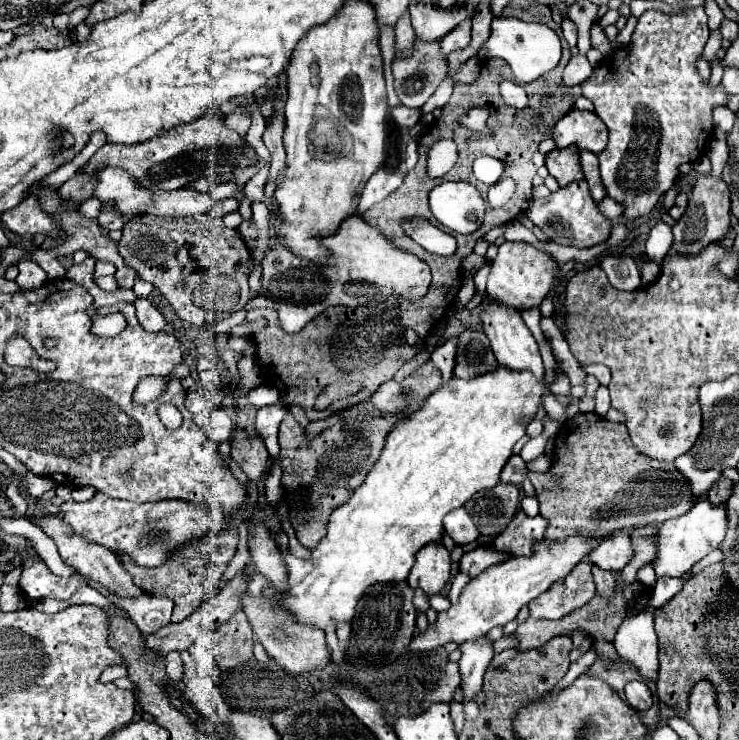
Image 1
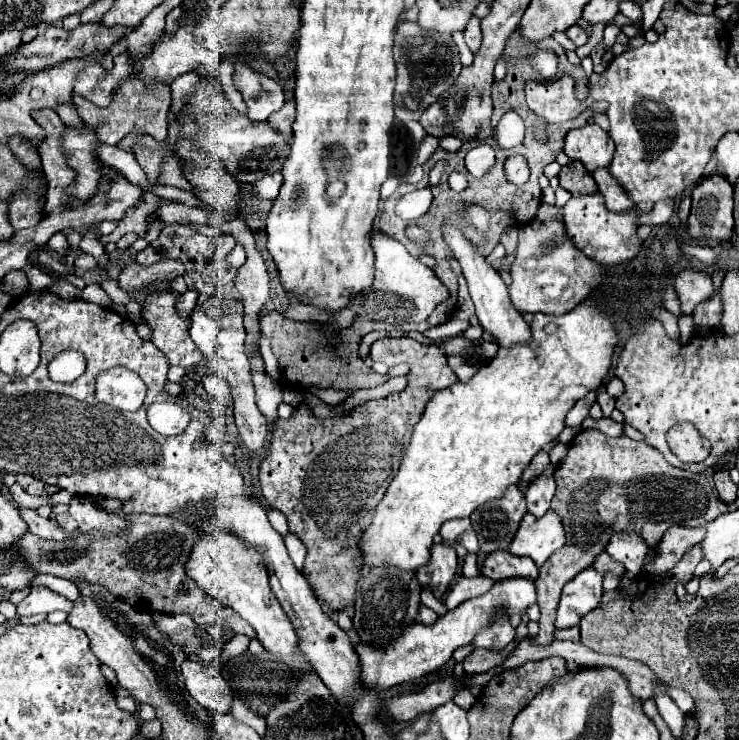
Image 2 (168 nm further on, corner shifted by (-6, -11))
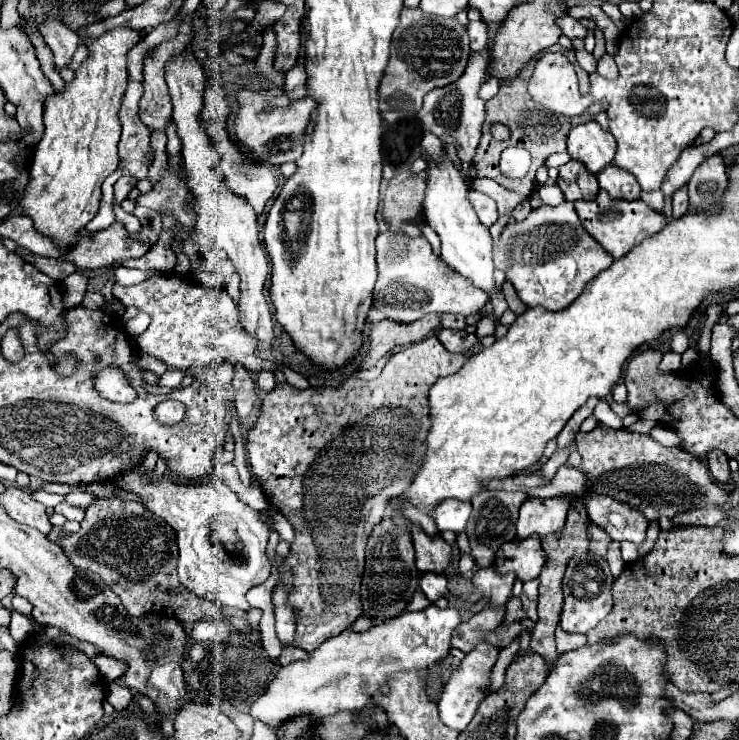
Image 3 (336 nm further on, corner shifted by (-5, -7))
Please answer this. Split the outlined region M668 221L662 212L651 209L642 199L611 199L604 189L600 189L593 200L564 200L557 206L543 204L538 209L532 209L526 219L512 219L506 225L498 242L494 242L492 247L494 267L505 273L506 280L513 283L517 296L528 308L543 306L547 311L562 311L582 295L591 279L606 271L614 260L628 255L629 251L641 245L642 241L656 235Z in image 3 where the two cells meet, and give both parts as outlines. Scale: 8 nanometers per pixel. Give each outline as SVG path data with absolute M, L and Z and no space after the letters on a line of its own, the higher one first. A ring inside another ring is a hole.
M604 189L598 191L596 199L575 201L574 208L587 233L589 233L614 260L621 259L621 257L628 255L631 249L641 245L642 241L648 237L656 235L669 221L662 212L651 209L640 198L637 199L637 201L615 200L611 199L611 196L608 195Z
M564 200L563 203L557 206L551 206L547 204L543 204L538 209L532 209L526 219L521 221L511 220L508 225L506 225L505 229L503 229L498 242L494 242L492 247L492 255L494 261L494 267L496 269L501 270L505 273L506 280L511 281L513 283L513 287L515 287L515 292L517 292L517 296L528 308L543 306L543 308L547 309L547 311L558 312L562 311L562 309L566 309L566 307L571 306L571 303L577 300L579 295L582 295L583 289L585 289L587 283L590 283L591 279L597 277L599 273L606 271L608 267L610 267L611 263L613 263L614 259L587 233L587 230L582 226L581 220L577 215L574 202Z

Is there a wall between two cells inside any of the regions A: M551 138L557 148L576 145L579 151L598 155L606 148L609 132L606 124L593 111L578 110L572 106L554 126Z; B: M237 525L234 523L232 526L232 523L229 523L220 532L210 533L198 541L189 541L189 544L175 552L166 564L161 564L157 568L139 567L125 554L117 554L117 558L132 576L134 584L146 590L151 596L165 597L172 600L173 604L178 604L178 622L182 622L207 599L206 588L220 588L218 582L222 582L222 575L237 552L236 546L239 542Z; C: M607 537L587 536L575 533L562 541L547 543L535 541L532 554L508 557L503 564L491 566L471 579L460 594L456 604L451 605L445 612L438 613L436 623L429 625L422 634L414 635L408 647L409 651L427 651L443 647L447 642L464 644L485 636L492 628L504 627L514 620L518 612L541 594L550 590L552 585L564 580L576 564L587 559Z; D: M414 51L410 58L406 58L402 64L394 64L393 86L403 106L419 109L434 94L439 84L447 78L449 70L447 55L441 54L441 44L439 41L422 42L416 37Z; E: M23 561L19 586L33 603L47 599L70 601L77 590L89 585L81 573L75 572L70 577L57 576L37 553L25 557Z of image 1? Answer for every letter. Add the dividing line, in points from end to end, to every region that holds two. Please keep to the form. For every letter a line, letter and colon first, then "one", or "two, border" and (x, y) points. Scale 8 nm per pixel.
A: one
B: one
C: one
D: one
E: one

